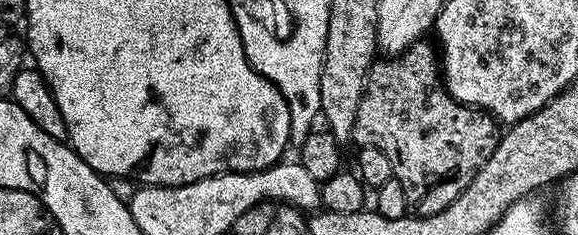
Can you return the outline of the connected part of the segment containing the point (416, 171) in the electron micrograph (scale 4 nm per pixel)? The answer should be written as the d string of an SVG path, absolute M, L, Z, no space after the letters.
M425 42L412 44L404 52L395 58L380 58L373 63L372 69L368 72L368 86L358 106L358 118L354 118L354 130L352 131L352 140L357 145L366 148L377 148L390 158L392 175L406 190L406 202L409 209L418 216L433 216L466 186L478 174L478 170L494 154L496 141L498 139L498 124L495 119L489 118L484 114L476 114L473 120L468 120L464 124L464 132L448 132L448 104L449 97L442 87L442 76L438 71L438 52L435 47L432 48Z

